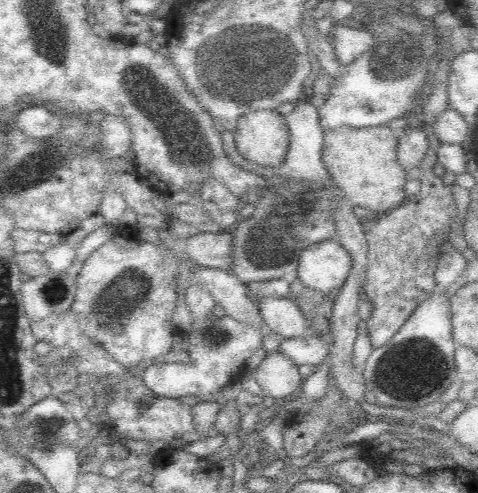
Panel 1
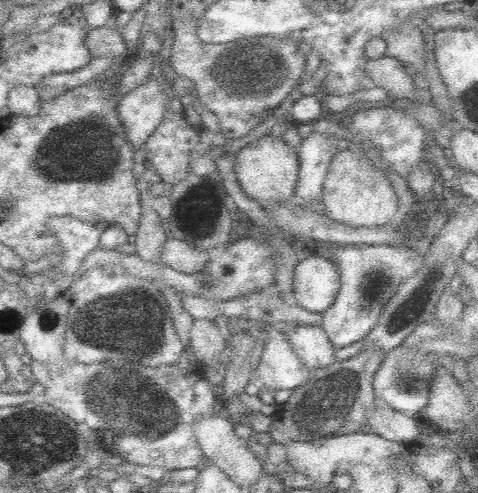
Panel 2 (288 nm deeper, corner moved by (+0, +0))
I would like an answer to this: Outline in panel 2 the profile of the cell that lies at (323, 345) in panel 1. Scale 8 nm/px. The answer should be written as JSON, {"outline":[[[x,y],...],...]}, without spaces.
{"outline":[[[336,246],[324,254],[336,264],[342,282],[334,304],[324,312],[320,324],[336,350],[364,340],[378,324],[382,310],[402,282],[424,268],[424,256],[402,246]]]}

